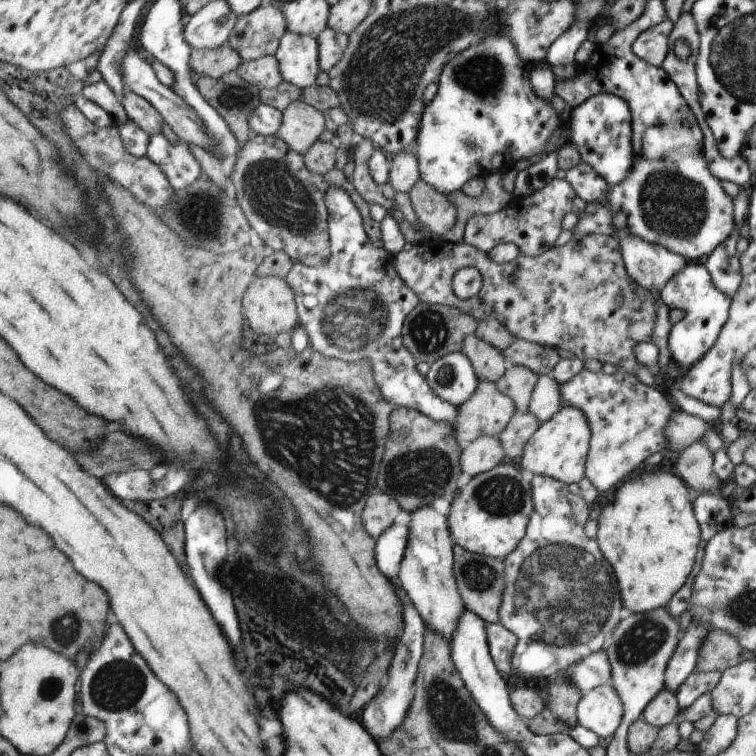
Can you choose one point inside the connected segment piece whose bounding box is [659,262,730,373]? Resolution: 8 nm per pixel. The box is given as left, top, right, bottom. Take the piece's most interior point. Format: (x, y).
(706, 309)

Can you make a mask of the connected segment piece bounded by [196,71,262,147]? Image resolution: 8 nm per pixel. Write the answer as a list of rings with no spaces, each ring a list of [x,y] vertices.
[[[237,71],[230,72],[218,79],[211,75],[202,74],[196,84],[204,93],[204,97],[213,105],[213,108],[216,108],[221,116],[224,116],[240,146],[246,145],[253,137],[250,128],[250,114],[262,103],[260,88],[246,81]]]

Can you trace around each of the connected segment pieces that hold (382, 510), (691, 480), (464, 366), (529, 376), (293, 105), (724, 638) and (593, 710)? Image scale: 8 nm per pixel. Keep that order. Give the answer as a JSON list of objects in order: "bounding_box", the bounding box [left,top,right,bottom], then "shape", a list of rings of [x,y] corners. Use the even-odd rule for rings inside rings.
[{"bounding_box":[365,494,401,538],"shape":[[[375,494],[369,498],[365,506],[365,530],[369,536],[379,538],[383,532],[392,526],[395,515],[401,510],[401,504],[389,494]]]},{"bounding_box":[675,441,719,494],"shape":[[[695,441],[678,454],[675,470],[695,494],[706,493],[719,486],[719,478],[713,472],[711,462],[711,452],[702,442]]]},{"bounding_box":[426,353,477,408],"shape":[[[449,353],[434,360],[426,373],[432,391],[456,408],[474,394],[477,386],[477,376],[469,361],[464,353]]]},{"bounding_box":[497,365,538,413],"shape":[[[508,365],[499,380],[497,388],[505,396],[510,397],[516,407],[516,412],[525,413],[528,410],[530,392],[537,382],[538,375],[521,365]]]},{"bounding_box":[278,101,325,156],"shape":[[[302,101],[290,102],[281,112],[278,138],[290,149],[303,156],[304,152],[323,134],[325,118],[312,105]]]},{"bounding_box":[695,629,753,673],"shape":[[[713,629],[698,651],[695,671],[717,671],[723,673],[741,661],[752,661],[753,652],[745,650],[739,641],[723,629]]]},{"bounding_box":[576,682,624,741],"shape":[[[610,682],[592,688],[590,691],[583,693],[583,696],[576,704],[576,722],[596,734],[602,741],[608,741],[611,736],[618,730],[622,716],[624,714],[623,704],[616,690]]]}]

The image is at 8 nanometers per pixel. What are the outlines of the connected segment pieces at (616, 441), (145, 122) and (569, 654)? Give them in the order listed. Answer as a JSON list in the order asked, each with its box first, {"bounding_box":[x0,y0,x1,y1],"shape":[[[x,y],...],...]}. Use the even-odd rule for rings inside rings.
[{"bounding_box":[558,368,673,492],"shape":[[[582,368],[573,378],[558,387],[560,388],[560,406],[573,405],[581,409],[590,424],[590,447],[588,460],[585,463],[585,476],[597,492],[613,489],[613,486],[623,482],[649,454],[661,453],[661,450],[665,450],[668,440],[664,430],[668,426],[673,408],[665,400],[663,392],[653,390],[653,386],[643,386],[635,375],[628,375],[619,370],[613,374],[604,374],[601,371],[592,372]]]},{"bounding_box":[123,91,166,136],"shape":[[[127,91],[124,94],[123,104],[129,120],[134,120],[145,132],[152,136],[161,133],[161,128],[166,123],[165,119],[144,96],[139,96],[133,91]]]},{"bounding_box":[498,475,630,684],"shape":[[[532,475],[530,479],[533,512],[524,538],[516,550],[503,559],[505,592],[502,593],[498,616],[498,622],[516,636],[515,652],[510,661],[511,678],[521,684],[537,678],[549,680],[559,671],[601,651],[605,648],[605,636],[609,636],[609,632],[613,632],[621,619],[630,613],[621,600],[613,568],[601,554],[600,544],[595,537],[590,539],[585,534],[585,522],[596,518],[595,504],[585,500],[585,496],[571,494],[564,482],[553,477]]]}]

